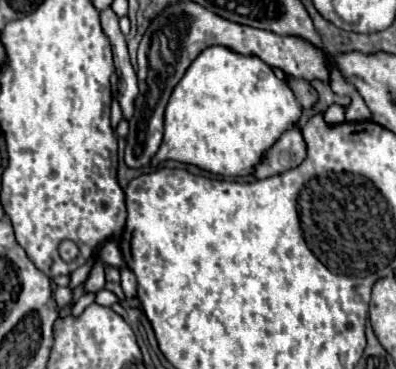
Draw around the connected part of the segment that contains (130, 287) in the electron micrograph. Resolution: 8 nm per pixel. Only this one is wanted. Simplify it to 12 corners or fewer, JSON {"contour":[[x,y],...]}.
{"contour":[[121,268],[121,288],[127,298],[135,296],[137,282],[129,268]]}

